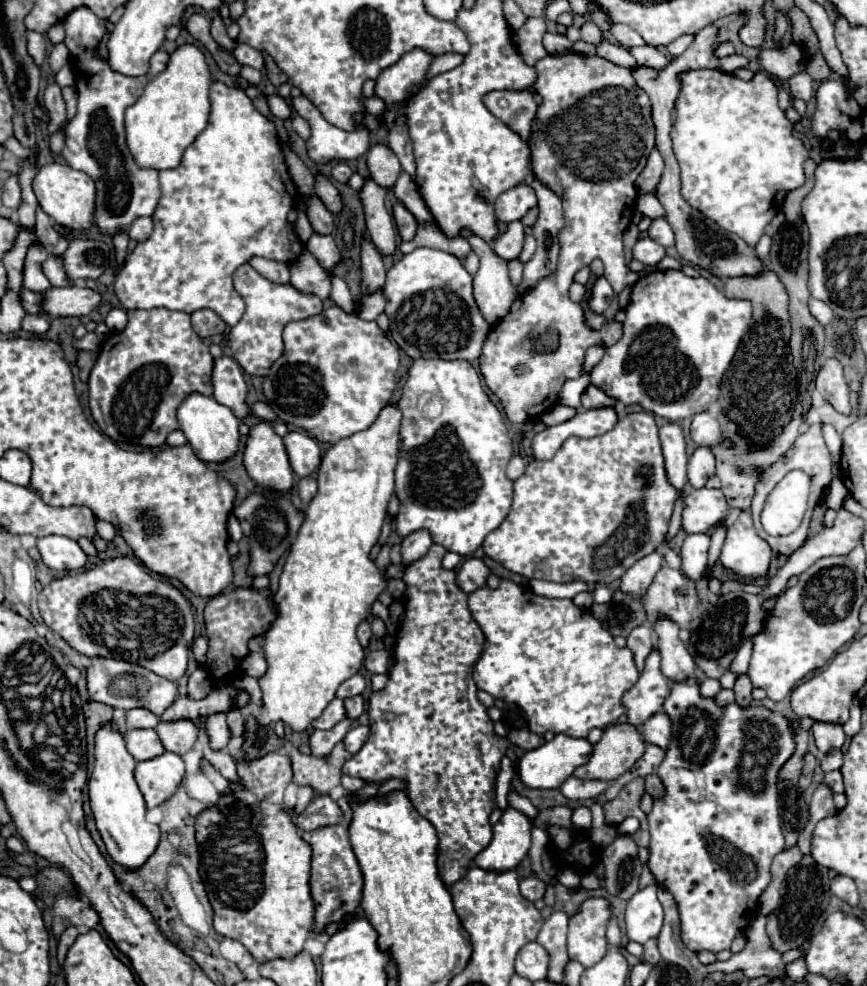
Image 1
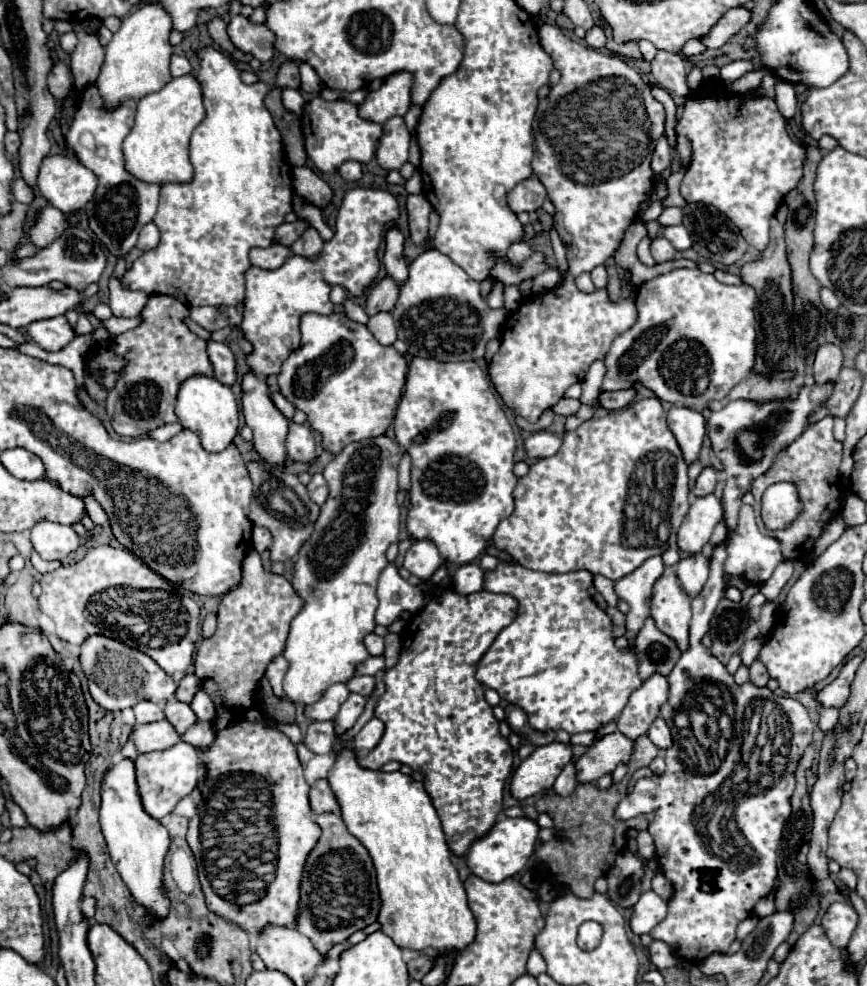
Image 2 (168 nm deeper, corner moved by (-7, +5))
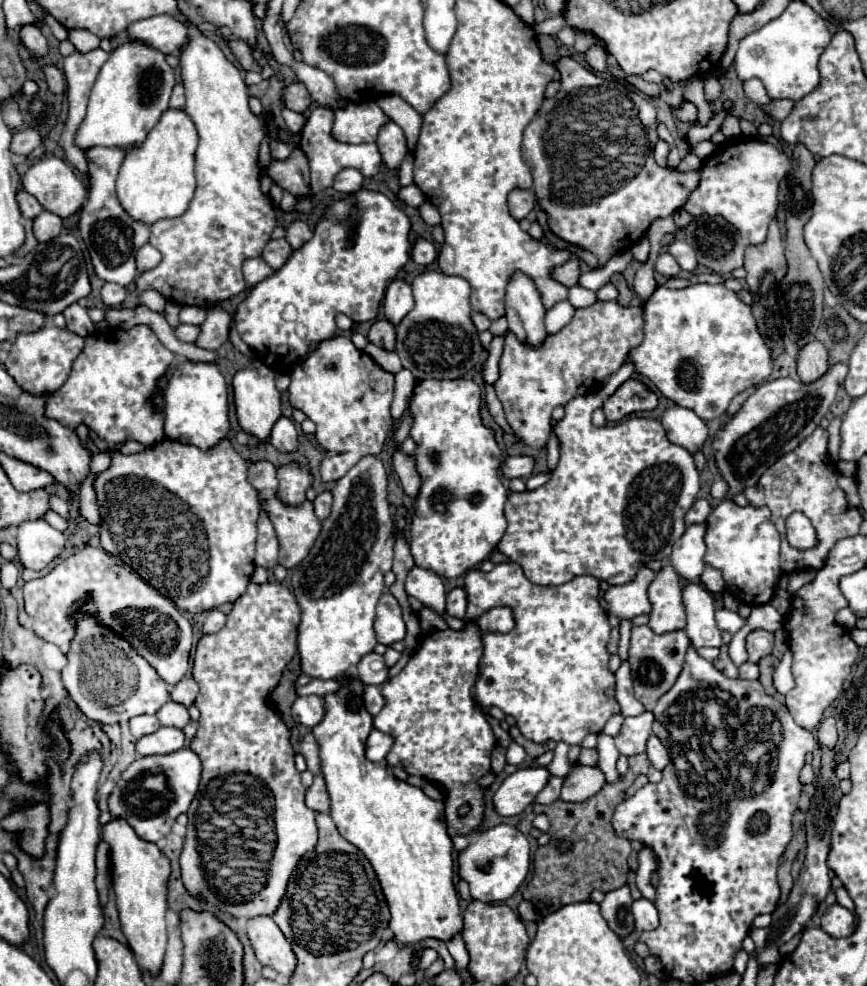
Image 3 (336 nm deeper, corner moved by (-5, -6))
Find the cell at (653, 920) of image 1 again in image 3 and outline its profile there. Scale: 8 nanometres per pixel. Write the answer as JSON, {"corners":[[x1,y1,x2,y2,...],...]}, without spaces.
{"corners":[[638,899,634,901,632,905,632,915,634,915,634,923,636,923,636,931,642,933,642,931,652,931,660,925,660,919,658,919,658,911,654,907,652,901,648,899]]}

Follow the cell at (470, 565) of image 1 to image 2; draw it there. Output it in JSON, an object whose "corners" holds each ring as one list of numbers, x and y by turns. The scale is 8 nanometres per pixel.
{"corners":[[464,564,452,576,452,588,458,594,474,594,482,590,484,570,478,564]]}

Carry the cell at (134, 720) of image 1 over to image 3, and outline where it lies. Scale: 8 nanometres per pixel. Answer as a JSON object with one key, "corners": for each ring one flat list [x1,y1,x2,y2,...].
{"corners":[[138,715,138,717,130,719,130,731,136,739,150,735,158,729,160,729,160,721,156,719,156,715]]}

